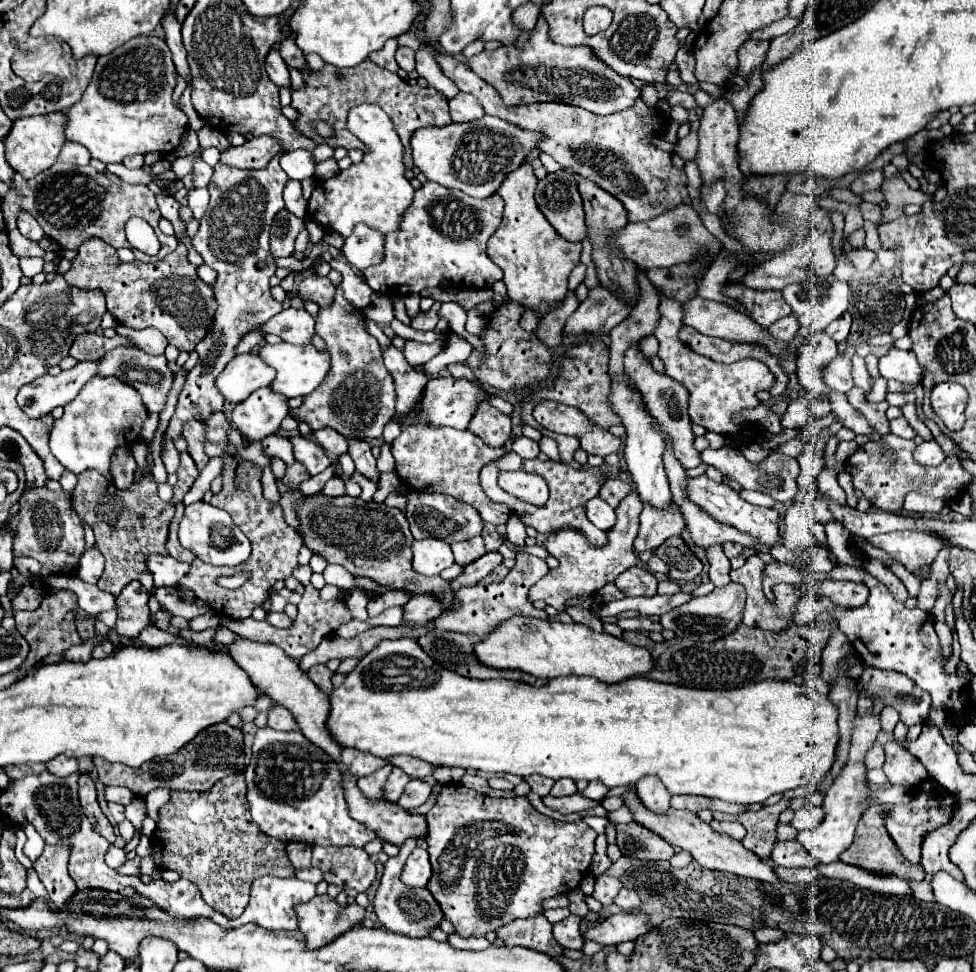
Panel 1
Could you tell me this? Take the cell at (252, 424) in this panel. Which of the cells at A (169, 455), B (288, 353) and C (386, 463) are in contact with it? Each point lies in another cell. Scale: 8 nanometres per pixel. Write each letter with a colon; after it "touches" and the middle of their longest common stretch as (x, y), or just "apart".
A: apart
B: touches (278, 393)
C: apart

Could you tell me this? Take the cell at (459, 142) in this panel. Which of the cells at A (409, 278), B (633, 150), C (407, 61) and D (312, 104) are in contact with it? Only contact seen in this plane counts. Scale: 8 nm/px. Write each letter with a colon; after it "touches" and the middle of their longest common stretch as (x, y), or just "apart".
A: touches (461, 190)
B: touches (517, 127)
C: apart
D: touches (418, 129)

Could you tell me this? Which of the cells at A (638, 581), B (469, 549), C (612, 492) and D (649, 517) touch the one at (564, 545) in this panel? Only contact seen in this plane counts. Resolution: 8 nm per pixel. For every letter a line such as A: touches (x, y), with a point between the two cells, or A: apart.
A: touches (623, 571)
B: apart
C: touches (624, 497)
D: touches (638, 529)

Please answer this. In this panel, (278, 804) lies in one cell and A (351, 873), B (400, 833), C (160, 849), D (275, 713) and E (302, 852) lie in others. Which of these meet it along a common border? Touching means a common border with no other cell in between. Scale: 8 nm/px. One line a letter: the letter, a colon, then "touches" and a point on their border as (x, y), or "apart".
A: touches (337, 845)
B: touches (351, 815)
C: touches (253, 818)
D: touches (280, 730)
E: touches (300, 842)

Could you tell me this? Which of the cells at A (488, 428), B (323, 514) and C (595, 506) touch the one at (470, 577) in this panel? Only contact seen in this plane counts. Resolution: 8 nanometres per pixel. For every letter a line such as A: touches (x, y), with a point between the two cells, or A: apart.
A: apart
B: touches (450, 589)
C: apart

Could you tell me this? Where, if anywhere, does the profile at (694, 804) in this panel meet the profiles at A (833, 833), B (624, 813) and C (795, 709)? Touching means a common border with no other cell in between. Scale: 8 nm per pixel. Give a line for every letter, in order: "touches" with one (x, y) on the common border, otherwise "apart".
A: apart
B: apart
C: touches (710, 797)

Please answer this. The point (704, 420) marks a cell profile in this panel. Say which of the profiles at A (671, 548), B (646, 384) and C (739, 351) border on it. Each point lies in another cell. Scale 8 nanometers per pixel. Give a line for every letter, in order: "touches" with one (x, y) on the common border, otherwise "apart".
A: apart
B: touches (687, 391)
C: touches (725, 362)

